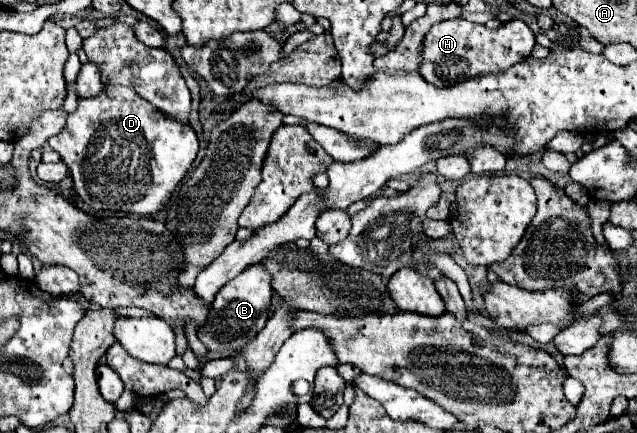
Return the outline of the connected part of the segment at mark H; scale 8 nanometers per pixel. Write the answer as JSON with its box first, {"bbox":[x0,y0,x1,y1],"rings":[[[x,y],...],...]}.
{"bbox":[419,18,535,86],"rings":[[[463,18],[443,20],[429,28],[421,46],[419,74],[433,86],[455,86],[467,78],[481,74],[503,72],[513,64],[525,60],[535,46],[535,34],[521,20],[511,20],[497,30],[487,30],[481,24],[471,24]]]}

